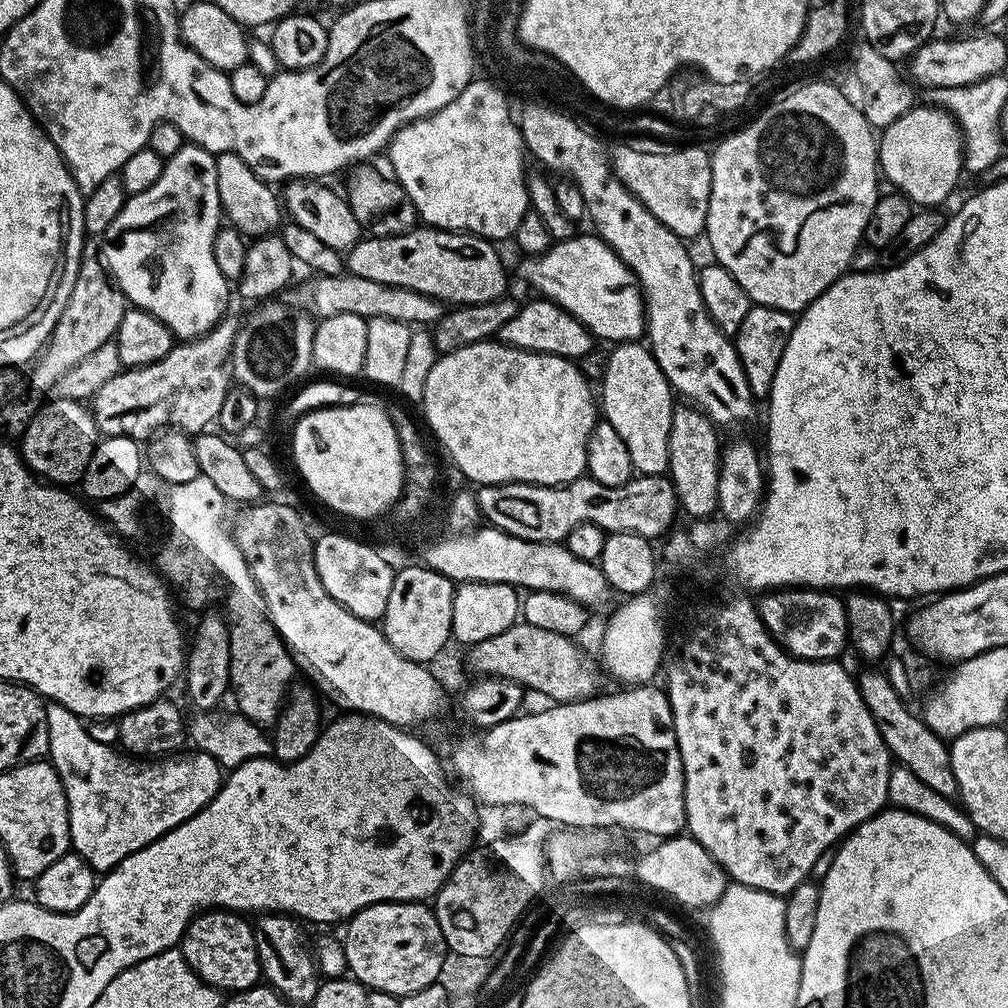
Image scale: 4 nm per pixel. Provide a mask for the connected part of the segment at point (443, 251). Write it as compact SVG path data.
M416 226L398 236L369 235L347 249L346 268L358 278L406 286L418 294L433 296L448 306L481 304L497 300L508 289L508 272L493 241L472 232Z

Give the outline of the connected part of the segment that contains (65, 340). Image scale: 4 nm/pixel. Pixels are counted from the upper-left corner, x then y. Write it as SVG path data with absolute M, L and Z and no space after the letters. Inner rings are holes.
M87 241L80 257L79 270L75 276L70 298L49 336L49 341L43 349L44 354L42 352L35 361L37 364L30 376L31 386L40 392L51 391L58 378L66 374L67 370L115 337L127 309L128 303L123 292L110 277L100 257L99 245L95 241Z

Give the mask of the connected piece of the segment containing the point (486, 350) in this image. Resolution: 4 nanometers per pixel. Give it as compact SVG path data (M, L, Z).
M495 339L483 340L470 346L462 346L453 352L443 353L440 361L428 372L424 380L424 416L432 427L434 435L440 439L440 444L452 455L454 463L460 467L464 476L473 480L473 485L487 486L489 484L569 484L572 480L581 479L585 475L588 463L586 450L588 439L598 422L598 400L594 395L593 385L580 373L579 363L568 360L564 356L551 356L541 352L527 352L521 348L512 348Z

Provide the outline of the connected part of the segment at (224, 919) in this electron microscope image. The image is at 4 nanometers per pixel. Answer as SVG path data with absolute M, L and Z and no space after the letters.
M201 911L192 917L178 945L192 972L224 994L241 992L262 980L256 933L253 925L244 920L247 919L238 912Z

